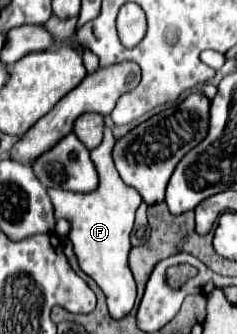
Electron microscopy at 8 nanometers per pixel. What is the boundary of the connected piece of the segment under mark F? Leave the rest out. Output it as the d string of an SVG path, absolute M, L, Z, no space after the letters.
M106 118L104 138L100 146L90 150L90 158L94 162L96 172L104 172L98 176L98 188L88 194L64 192L60 188L48 188L48 196L54 206L54 216L70 222L68 238L72 242L74 254L78 258L78 266L86 272L104 292L110 316L124 318L134 302L136 302L136 282L128 268L128 252L130 252L130 232L134 224L134 212L140 206L140 194L134 188L122 184L120 174L112 162L112 144L114 136L110 130L110 120Z

